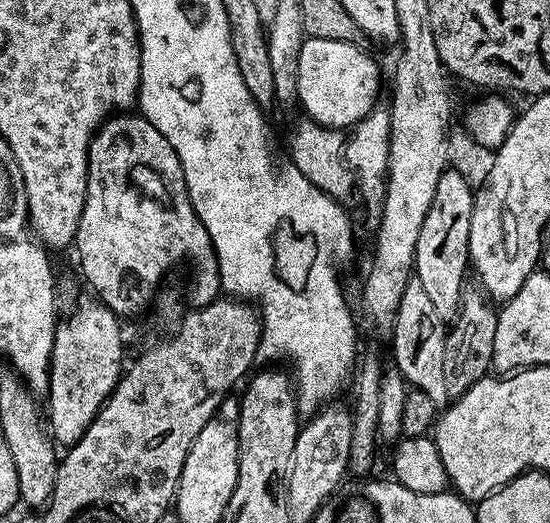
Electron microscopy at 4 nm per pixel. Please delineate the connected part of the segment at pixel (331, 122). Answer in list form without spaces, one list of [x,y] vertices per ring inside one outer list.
[[[304,37],[303,47],[301,48],[301,60],[297,64],[297,92],[299,93],[298,105],[303,105],[303,110],[308,119],[312,122],[320,122],[322,126],[330,126],[332,128],[351,128],[355,123],[364,118],[370,110],[376,109],[379,98],[379,66],[366,54],[365,51],[353,42],[342,42],[341,40],[317,40],[316,38]]]

